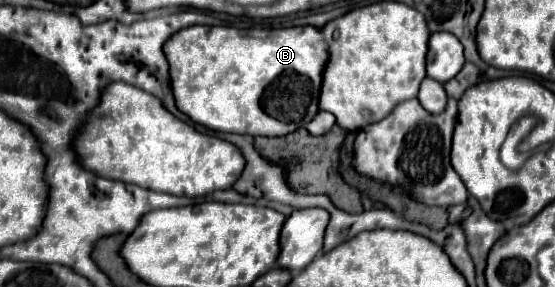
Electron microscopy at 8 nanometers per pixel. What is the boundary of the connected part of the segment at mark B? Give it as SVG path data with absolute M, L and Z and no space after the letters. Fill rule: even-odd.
M194 25L174 33L164 43L164 55L170 65L170 83L176 107L194 123L214 131L240 135L280 137L304 127L318 113L318 95L322 71L328 59L326 41L318 27L290 29L236 29Z

